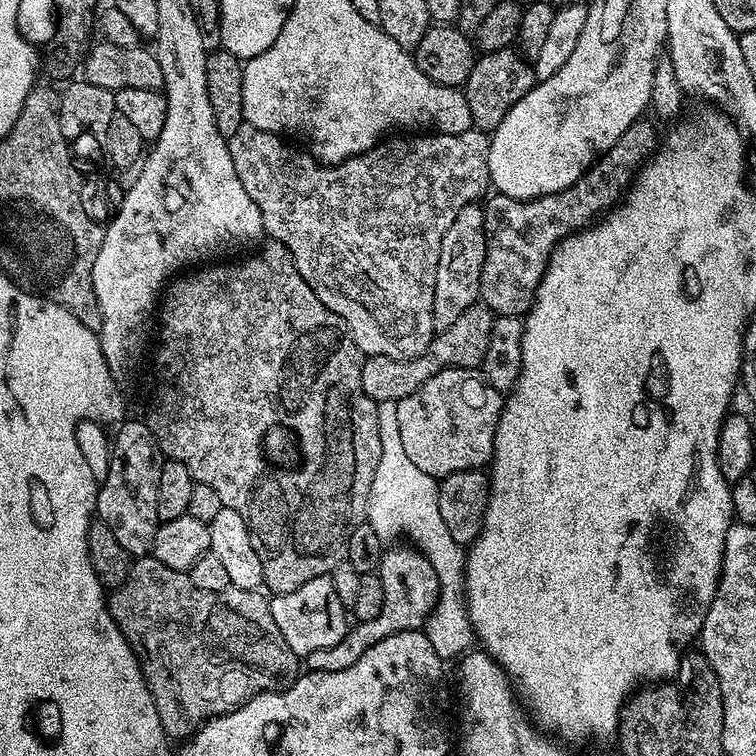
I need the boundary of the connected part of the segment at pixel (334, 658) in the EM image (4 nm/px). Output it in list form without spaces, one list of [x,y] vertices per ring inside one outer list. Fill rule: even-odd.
[[[392,546],[385,551],[380,559],[378,575],[384,581],[384,605],[382,614],[378,614],[373,620],[362,620],[353,623],[348,633],[338,642],[338,646],[330,646],[324,650],[314,650],[314,654],[306,657],[306,668],[314,671],[338,671],[352,666],[366,650],[370,650],[375,643],[400,631],[414,631],[423,629],[428,621],[428,615],[436,604],[436,598],[440,595],[440,583],[434,574],[434,568],[430,562],[416,548]]]

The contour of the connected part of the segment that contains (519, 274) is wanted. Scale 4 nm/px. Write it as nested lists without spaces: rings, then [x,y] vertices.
[[[641,118],[635,120],[630,126],[630,130],[626,130],[626,134],[622,134],[622,138],[618,138],[618,142],[614,142],[614,146],[610,146],[610,150],[605,152],[584,173],[584,176],[578,178],[578,182],[574,182],[569,188],[554,194],[539,196],[533,200],[519,200],[499,194],[489,195],[482,204],[484,209],[484,237],[488,243],[482,274],[480,275],[480,300],[483,307],[489,308],[496,316],[523,317],[532,306],[532,299],[536,297],[536,288],[544,276],[548,260],[551,258],[556,245],[561,240],[571,236],[572,233],[599,221],[605,213],[615,208],[620,203],[624,193],[628,191],[644,161],[651,157],[657,147],[658,136],[656,140],[655,126],[648,121],[648,118]]]

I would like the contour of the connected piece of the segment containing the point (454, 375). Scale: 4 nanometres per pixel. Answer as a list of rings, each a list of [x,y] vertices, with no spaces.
[[[446,366],[442,371],[435,372],[429,380],[421,380],[401,396],[404,397],[396,400],[398,434],[402,434],[402,446],[406,449],[407,456],[414,462],[414,466],[418,466],[418,470],[443,478],[471,468],[483,469],[491,461],[494,434],[500,412],[504,408],[505,397],[494,386],[490,386],[475,367]]]

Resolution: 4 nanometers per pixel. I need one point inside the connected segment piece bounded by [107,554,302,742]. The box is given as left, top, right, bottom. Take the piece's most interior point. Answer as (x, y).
(197, 667)

